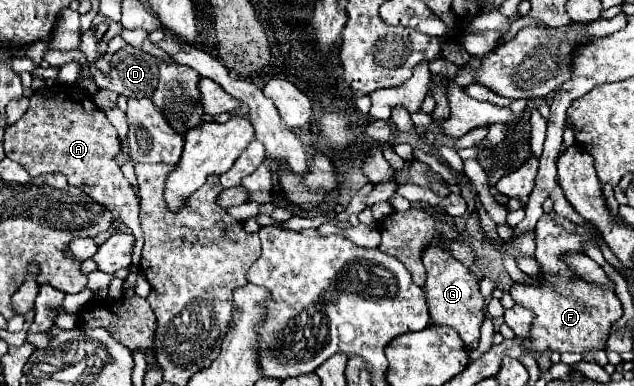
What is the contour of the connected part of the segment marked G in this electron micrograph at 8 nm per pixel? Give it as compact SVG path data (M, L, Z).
M430 243L422 255L422 261L428 271L424 285L430 317L434 325L448 325L456 329L466 347L472 347L480 339L480 325L486 319L486 299L480 293L480 279L468 271L460 261L452 257L448 249L440 243Z

